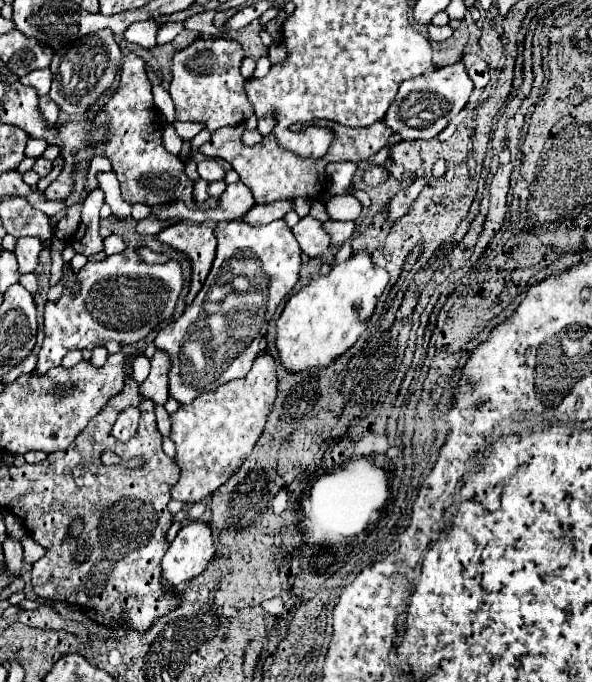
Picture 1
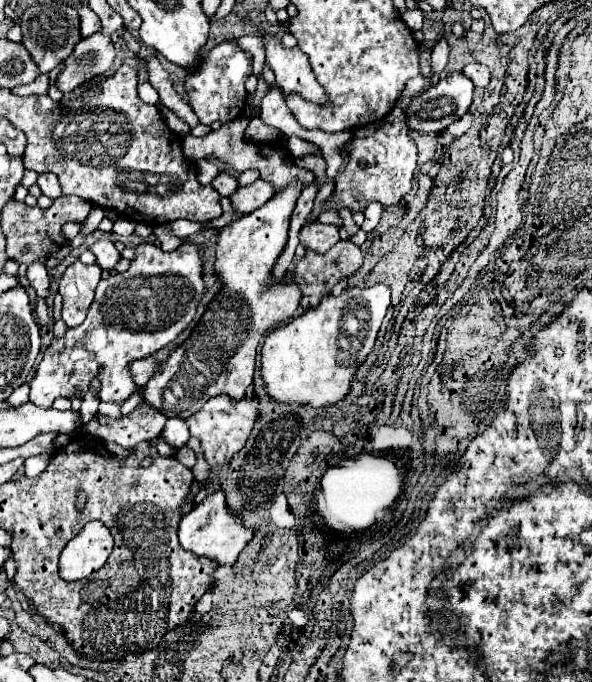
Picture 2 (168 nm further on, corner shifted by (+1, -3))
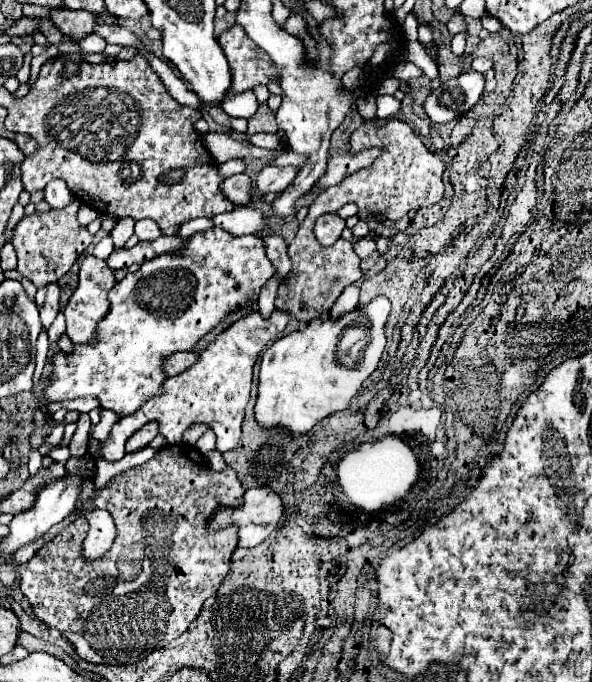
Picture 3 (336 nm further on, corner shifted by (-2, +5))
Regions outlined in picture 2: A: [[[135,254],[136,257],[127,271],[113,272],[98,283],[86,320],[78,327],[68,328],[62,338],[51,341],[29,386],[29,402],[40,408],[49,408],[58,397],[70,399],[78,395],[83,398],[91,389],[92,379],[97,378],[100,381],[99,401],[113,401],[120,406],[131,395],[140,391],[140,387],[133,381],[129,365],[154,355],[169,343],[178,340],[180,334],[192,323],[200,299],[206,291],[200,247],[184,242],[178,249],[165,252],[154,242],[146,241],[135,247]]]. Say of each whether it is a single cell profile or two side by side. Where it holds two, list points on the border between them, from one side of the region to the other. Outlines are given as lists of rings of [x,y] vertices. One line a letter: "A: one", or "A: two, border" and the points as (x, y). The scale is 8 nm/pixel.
A: one

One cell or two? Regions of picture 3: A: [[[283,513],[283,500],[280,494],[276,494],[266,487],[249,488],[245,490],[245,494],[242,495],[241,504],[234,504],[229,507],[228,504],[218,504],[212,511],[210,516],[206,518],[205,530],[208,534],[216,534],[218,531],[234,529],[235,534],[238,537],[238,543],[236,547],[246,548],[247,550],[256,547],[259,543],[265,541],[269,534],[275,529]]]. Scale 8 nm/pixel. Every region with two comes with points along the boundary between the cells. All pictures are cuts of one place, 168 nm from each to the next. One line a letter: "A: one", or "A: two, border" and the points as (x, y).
A: one

